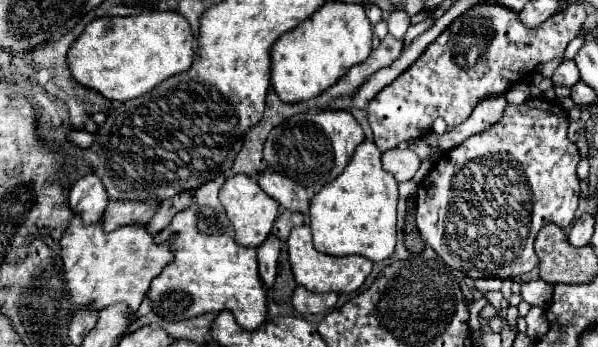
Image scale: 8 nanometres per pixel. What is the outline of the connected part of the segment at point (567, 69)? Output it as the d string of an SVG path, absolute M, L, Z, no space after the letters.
M564 60L552 76L554 86L574 86L578 80L580 80L580 72L578 72L574 60Z

